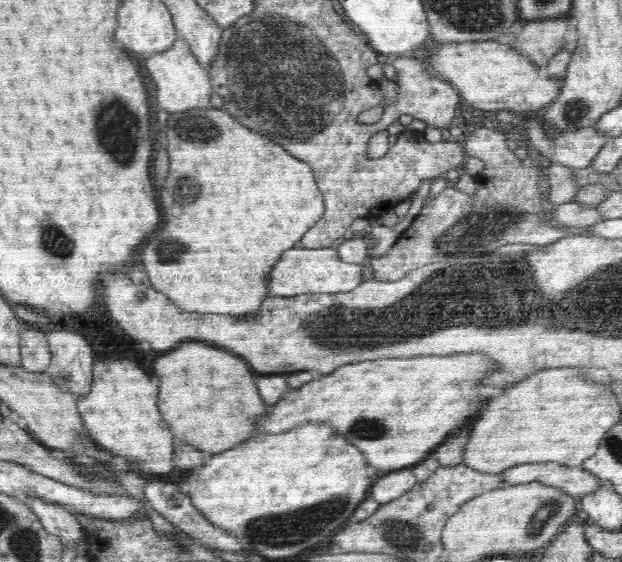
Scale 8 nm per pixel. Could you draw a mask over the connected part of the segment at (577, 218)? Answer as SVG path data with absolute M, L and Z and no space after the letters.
M572 200L556 205L549 211L550 222L569 227L588 227L605 220L601 219L597 205L585 206Z

